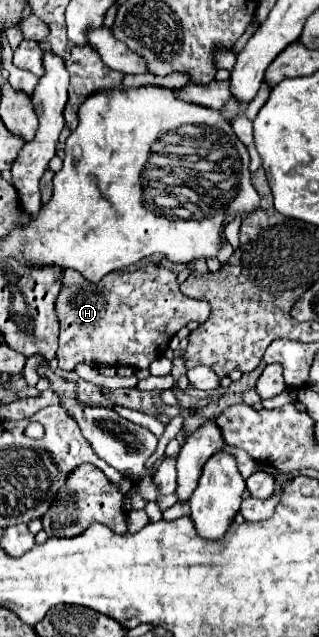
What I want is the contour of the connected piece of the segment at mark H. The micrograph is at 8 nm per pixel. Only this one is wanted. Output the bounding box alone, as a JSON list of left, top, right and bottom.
[56,264,210,370]

